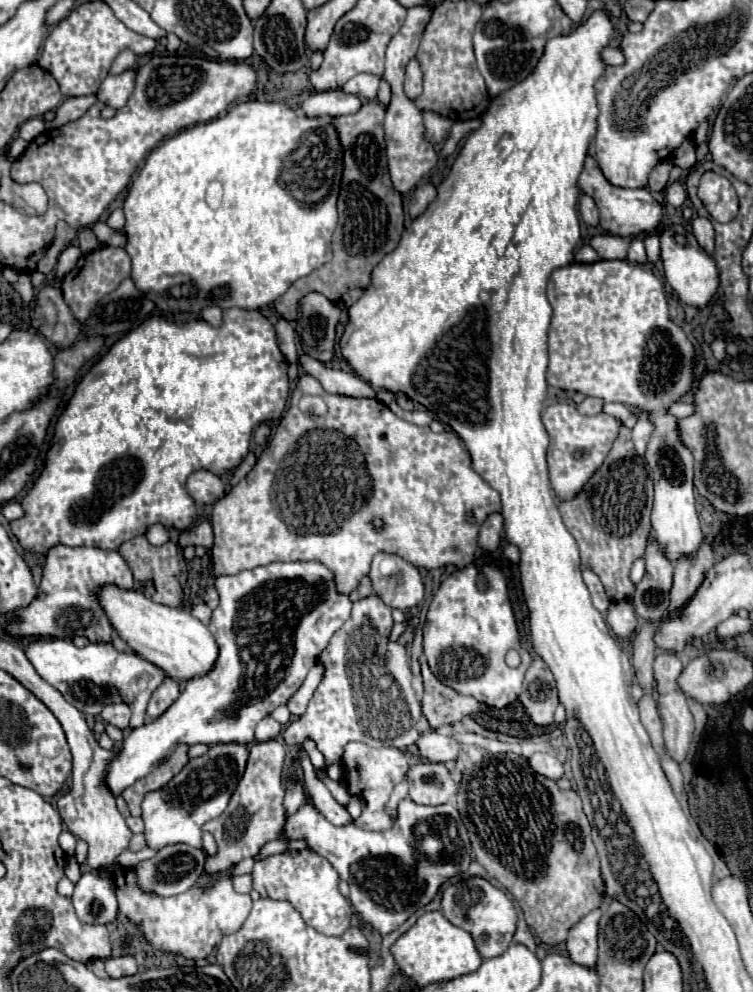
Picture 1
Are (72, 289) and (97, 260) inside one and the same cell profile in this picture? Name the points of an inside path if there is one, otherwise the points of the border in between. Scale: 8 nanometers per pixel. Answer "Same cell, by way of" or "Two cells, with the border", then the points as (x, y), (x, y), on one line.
Same cell, by way of (83, 274)

